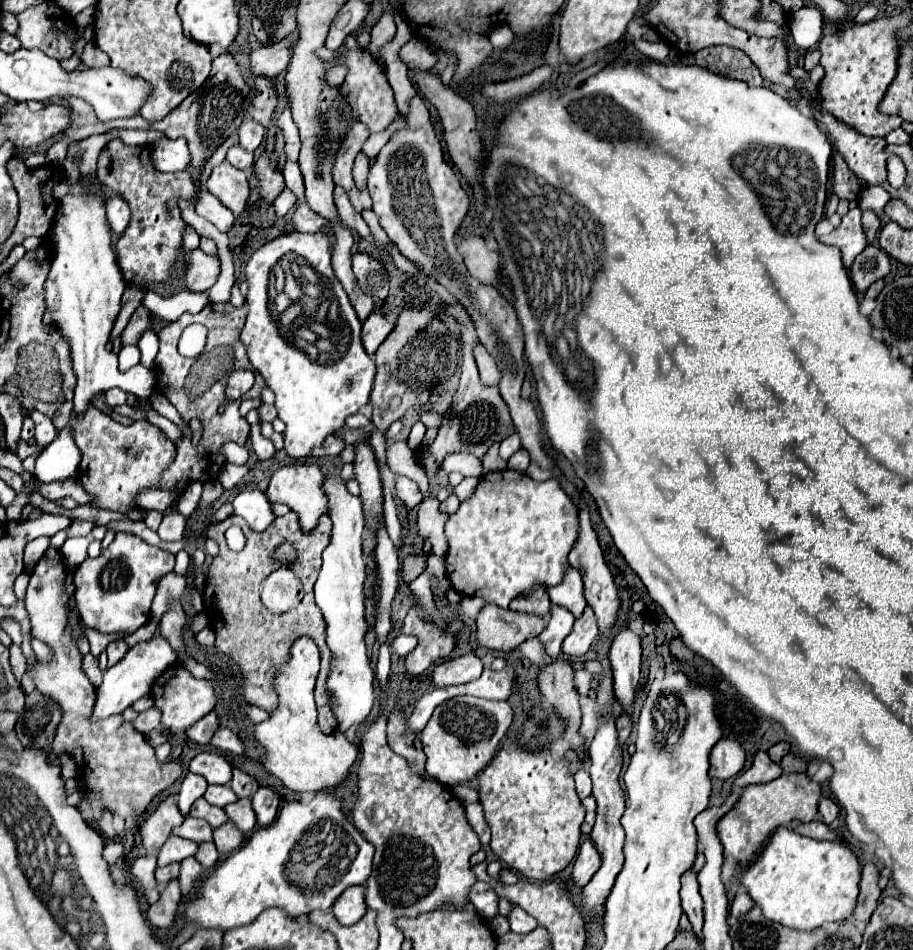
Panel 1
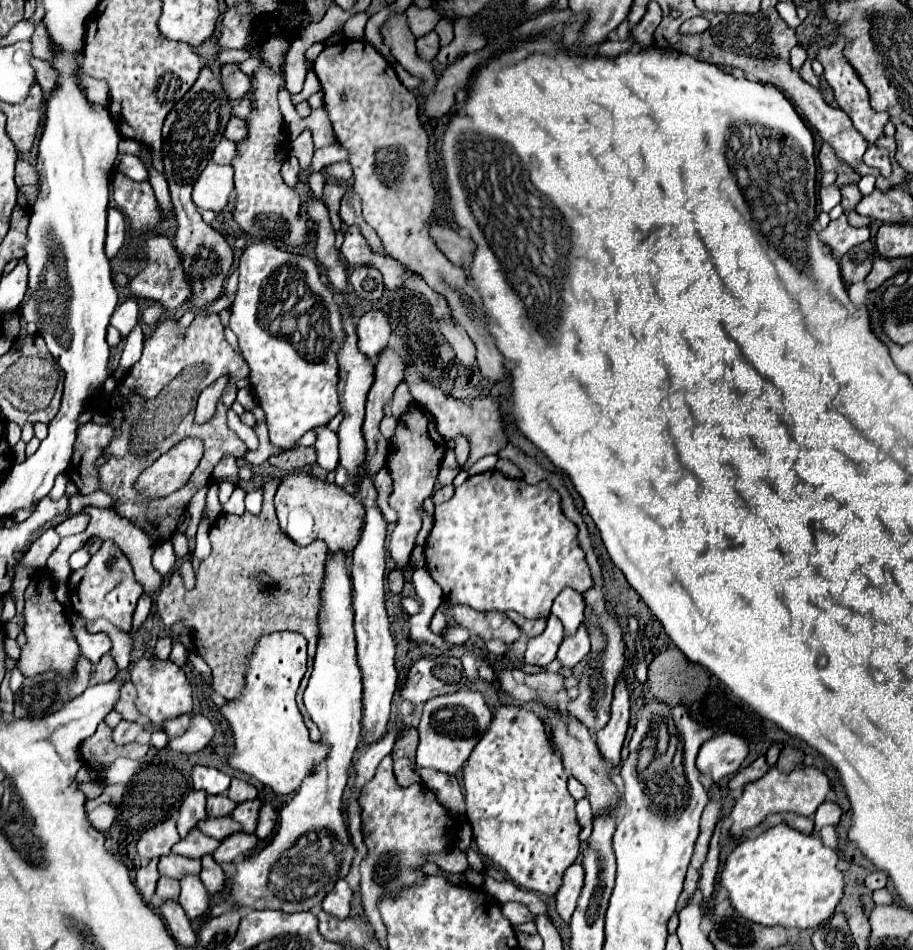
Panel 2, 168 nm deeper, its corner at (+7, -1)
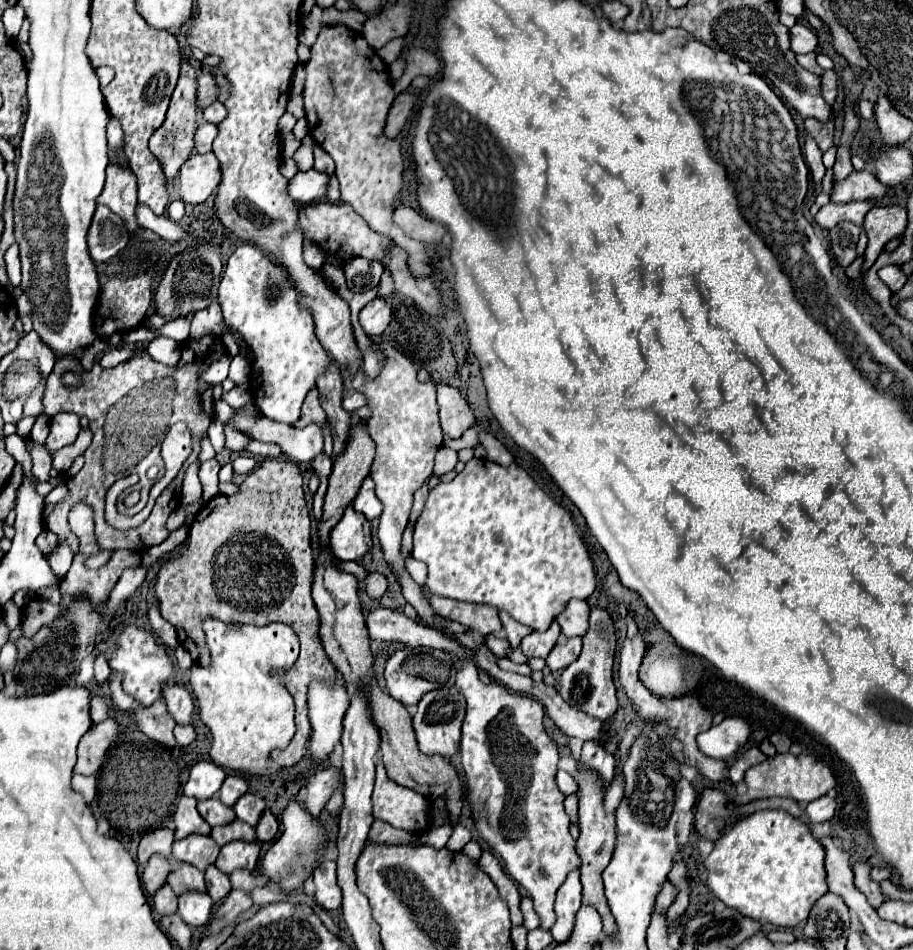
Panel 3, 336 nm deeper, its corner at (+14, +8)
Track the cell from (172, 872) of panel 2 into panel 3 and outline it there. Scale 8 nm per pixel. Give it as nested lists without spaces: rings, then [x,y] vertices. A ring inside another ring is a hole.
[[[169,857],[171,863],[171,873],[167,877],[167,883],[173,887],[173,891],[177,895],[181,895],[183,891],[205,891],[205,881],[203,881],[203,871],[199,871],[197,867],[183,863],[183,861],[175,861],[173,857]]]

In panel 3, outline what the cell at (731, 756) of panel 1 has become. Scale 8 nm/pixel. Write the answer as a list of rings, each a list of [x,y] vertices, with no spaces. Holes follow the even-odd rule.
[[[727,717],[709,731],[697,735],[697,745],[701,753],[711,759],[727,761],[731,759],[749,739],[749,725],[739,717]]]

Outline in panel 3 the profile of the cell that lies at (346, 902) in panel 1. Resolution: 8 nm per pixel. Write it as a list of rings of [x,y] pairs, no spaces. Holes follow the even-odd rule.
[[[323,861],[317,867],[317,873],[313,873],[315,877],[315,899],[321,907],[325,909],[339,909],[341,907],[341,889],[337,885],[337,877],[335,877],[335,861]]]

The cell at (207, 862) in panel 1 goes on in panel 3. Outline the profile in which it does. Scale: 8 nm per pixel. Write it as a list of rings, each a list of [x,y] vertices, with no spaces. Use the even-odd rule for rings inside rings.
[[[209,865],[205,869],[205,883],[207,883],[207,893],[211,895],[211,899],[215,903],[223,901],[223,897],[229,895],[229,891],[231,891],[229,877],[225,873],[221,873],[215,865]]]

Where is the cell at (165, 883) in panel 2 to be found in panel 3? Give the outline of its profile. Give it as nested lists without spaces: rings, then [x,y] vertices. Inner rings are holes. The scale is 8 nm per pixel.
[[[165,883],[153,897],[153,907],[159,915],[169,915],[177,911],[177,895],[173,893],[173,889],[169,887],[169,883]]]

